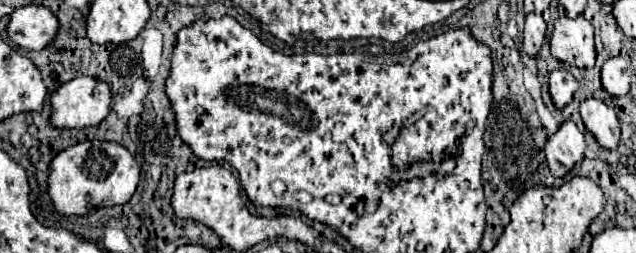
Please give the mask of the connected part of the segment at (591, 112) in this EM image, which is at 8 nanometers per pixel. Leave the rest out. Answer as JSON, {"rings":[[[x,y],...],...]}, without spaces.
{"rings":[[[586,99],[580,103],[580,117],[586,129],[596,137],[604,149],[616,149],[620,141],[620,121],[616,113],[600,99]]]}

